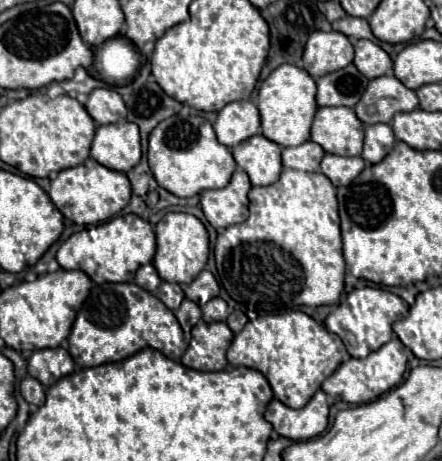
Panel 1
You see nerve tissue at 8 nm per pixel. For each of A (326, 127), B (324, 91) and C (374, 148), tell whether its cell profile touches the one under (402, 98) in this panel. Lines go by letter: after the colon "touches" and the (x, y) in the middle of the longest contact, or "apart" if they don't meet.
A: touches (357, 117)
B: touches (362, 94)
C: touches (378, 122)

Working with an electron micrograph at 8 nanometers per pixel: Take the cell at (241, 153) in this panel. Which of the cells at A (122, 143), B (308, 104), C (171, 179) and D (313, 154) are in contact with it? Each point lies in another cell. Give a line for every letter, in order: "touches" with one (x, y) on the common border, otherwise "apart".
A: apart
B: touches (271, 140)
C: touches (233, 157)
D: touches (280, 158)

